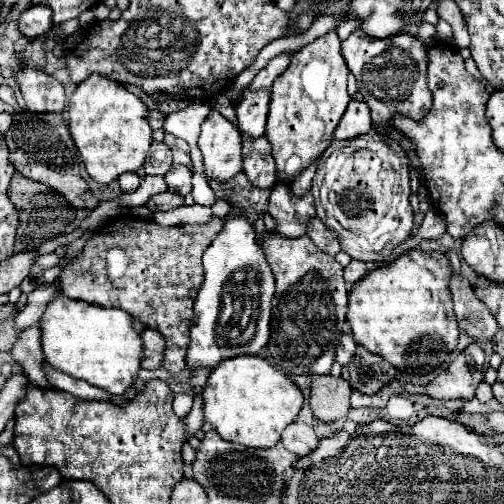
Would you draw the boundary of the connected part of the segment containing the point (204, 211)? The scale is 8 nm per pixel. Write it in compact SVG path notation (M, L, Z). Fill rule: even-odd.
M183 205L177 209L162 212L157 211L153 214L153 220L162 226L174 226L183 224L202 225L209 222L213 217L210 207Z

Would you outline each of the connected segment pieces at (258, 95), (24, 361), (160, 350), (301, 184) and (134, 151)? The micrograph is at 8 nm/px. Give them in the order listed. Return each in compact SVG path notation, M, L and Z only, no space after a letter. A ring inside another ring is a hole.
M255 90L255 92L243 94L243 98L235 110L237 110L237 118L239 118L239 128L245 134L249 134L253 138L263 136L267 112L269 112L269 100L271 100L269 90Z
M39 322L33 324L33 328L27 328L21 332L19 340L13 346L13 356L23 368L23 372L29 376L29 382L35 386L47 388L49 382L43 374L43 352L41 352L41 330Z
M145 330L143 332L143 342L145 342L145 358L143 358L143 368L147 370L157 370L163 364L165 356L165 338L159 334L159 330Z
M315 164L307 166L307 168L293 180L293 184L291 184L291 194L293 194L293 196L303 196L305 192L309 192L309 190L311 190L311 180L313 180L313 176L315 176Z
M89 76L77 86L67 106L69 132L81 154L85 170L95 182L109 184L117 180L117 176L137 172L137 168L143 166L153 142L147 112L147 106L135 94L105 76Z

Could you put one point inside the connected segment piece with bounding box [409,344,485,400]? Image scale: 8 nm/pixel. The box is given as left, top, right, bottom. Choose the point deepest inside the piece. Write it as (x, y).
(463, 376)

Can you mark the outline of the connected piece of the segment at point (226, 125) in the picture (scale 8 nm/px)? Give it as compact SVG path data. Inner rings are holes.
M219 112L211 114L201 124L199 150L203 156L203 172L209 182L227 182L243 170L241 134Z

